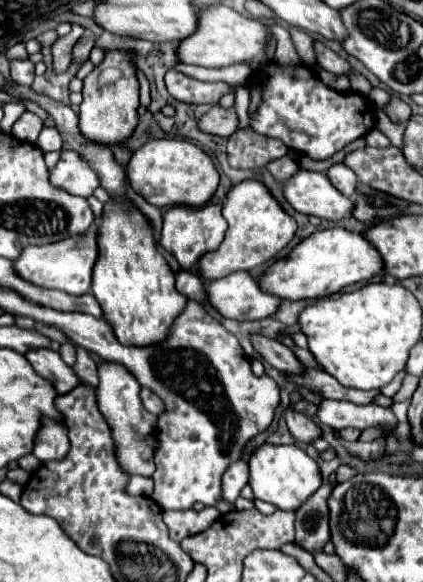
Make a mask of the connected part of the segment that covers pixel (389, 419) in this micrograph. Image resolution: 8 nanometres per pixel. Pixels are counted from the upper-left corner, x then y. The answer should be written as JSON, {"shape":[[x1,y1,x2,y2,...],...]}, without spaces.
{"shape":[[323,400,317,416,323,424,331,426,333,430,341,428,359,428,365,430,369,426,383,426,391,430,397,424,395,414,391,408,383,408,377,404,367,404,367,406,357,406,353,402,343,402,343,400]]}

